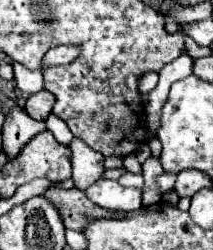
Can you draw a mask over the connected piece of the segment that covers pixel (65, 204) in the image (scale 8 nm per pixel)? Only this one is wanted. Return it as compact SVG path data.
M47 189L45 197L59 209L67 229L83 231L89 221L95 219L125 219L127 213L113 213L95 205L79 189Z

